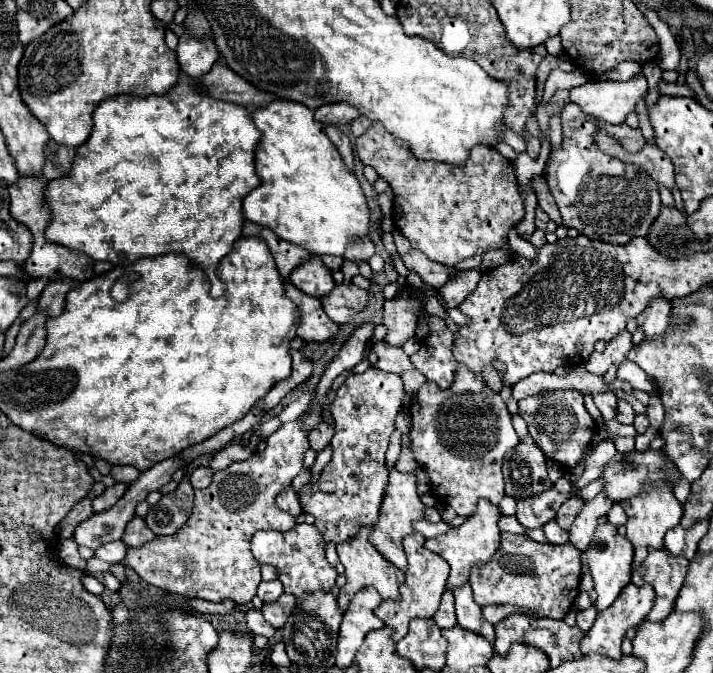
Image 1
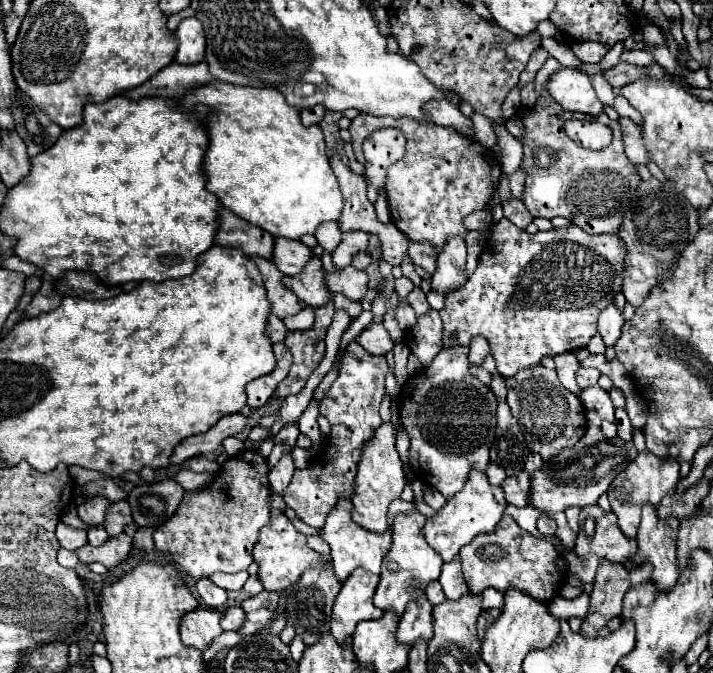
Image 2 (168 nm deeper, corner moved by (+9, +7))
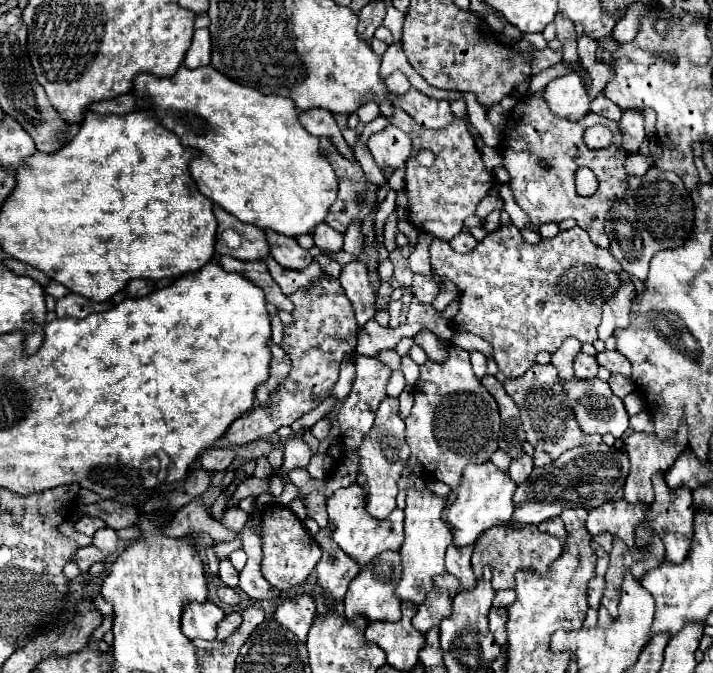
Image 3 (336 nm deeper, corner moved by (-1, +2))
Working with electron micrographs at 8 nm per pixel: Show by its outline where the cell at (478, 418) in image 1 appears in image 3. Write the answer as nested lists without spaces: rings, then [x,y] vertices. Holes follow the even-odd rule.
[[[452,347],[444,363],[426,361],[414,385],[414,407],[406,419],[406,439],[410,453],[424,465],[432,479],[456,489],[462,471],[470,463],[486,463],[498,449],[500,413],[496,399],[486,391],[470,365],[470,353]]]

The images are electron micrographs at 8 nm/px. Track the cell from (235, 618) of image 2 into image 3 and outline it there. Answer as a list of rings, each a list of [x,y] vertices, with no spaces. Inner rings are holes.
[[[240,611],[228,613],[228,615],[224,617],[224,621],[220,623],[220,627],[218,627],[218,637],[216,637],[216,639],[224,641],[226,637],[230,637],[234,631],[238,631],[240,623],[242,623],[242,613],[240,613]]]

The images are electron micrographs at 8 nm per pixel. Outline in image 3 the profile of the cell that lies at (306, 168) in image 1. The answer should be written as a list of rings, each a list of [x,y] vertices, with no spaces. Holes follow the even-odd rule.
[[[180,65],[176,75],[168,79],[138,75],[138,79],[134,79],[134,91],[142,99],[152,97],[152,111],[162,119],[162,125],[176,133],[184,145],[200,151],[200,157],[192,161],[190,169],[198,191],[210,201],[244,223],[252,223],[260,229],[272,229],[290,237],[312,233],[316,225],[324,223],[330,205],[336,201],[338,179],[328,159],[322,155],[318,139],[304,131],[298,117],[300,113],[296,111],[292,99],[264,95],[254,87],[234,83],[210,65],[192,71]]]

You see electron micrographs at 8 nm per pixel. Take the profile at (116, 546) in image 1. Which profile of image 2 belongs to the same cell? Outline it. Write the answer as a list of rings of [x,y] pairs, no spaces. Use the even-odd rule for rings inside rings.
[[[94,526],[92,530],[88,530],[88,542],[90,542],[92,546],[100,546],[100,544],[104,544],[106,540],[108,540],[108,534],[106,534],[104,526]]]

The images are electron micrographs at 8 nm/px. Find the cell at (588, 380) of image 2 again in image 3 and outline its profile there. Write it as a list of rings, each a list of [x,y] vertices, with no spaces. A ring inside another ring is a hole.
[[[578,353],[578,357],[574,359],[574,373],[576,373],[576,377],[582,377],[582,379],[598,377],[598,363],[596,363],[596,359],[590,357],[590,355]]]

